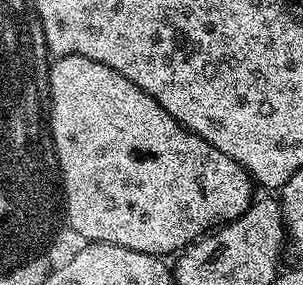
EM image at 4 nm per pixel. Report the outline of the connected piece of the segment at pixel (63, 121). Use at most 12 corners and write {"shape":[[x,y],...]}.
{"shape":[[55,57],[67,225],[178,254],[245,215],[241,163],[137,83]]}

